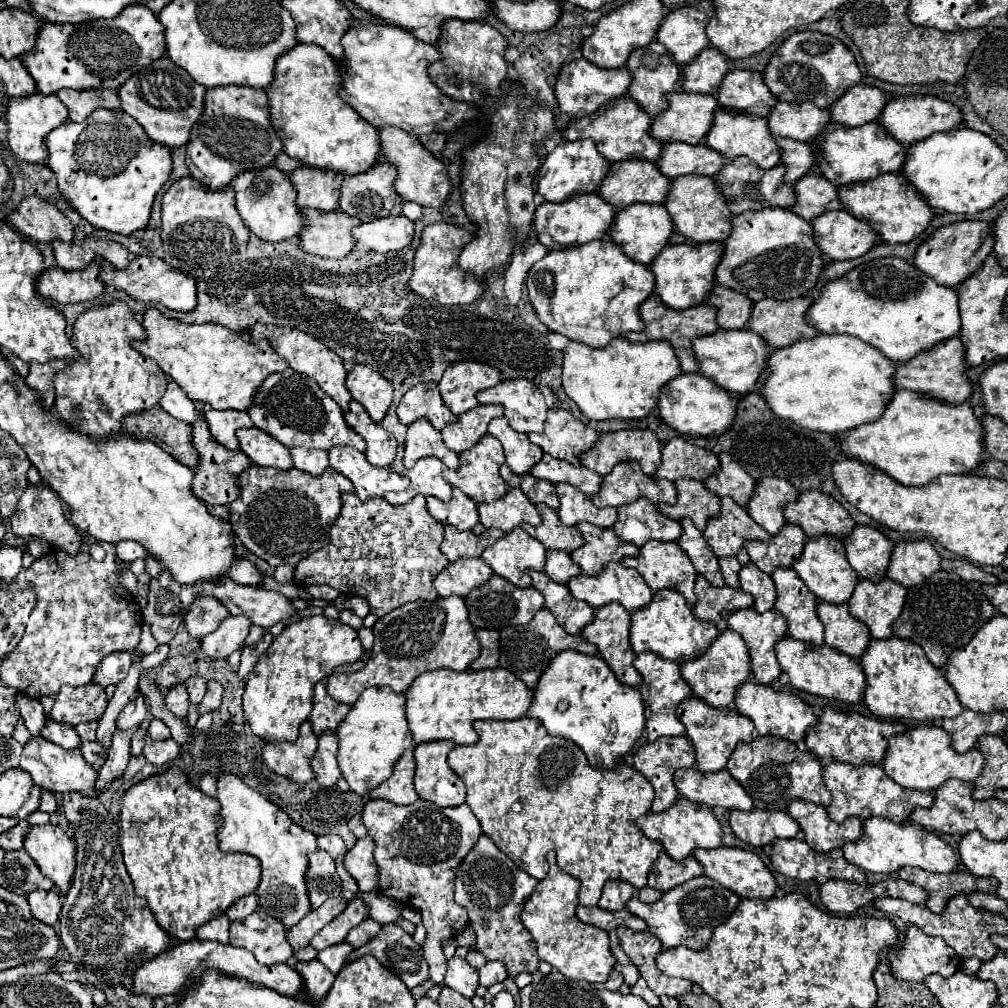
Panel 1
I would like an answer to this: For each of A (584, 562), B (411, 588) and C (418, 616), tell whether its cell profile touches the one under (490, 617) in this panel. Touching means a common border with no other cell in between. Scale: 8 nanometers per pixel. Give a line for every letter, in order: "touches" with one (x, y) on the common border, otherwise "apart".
A: apart
B: apart
C: touches (468, 614)

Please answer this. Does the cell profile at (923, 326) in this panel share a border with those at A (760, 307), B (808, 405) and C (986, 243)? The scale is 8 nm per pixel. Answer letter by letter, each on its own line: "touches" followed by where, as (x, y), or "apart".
A: touches (807, 320)
B: touches (863, 341)
C: touches (931, 276)

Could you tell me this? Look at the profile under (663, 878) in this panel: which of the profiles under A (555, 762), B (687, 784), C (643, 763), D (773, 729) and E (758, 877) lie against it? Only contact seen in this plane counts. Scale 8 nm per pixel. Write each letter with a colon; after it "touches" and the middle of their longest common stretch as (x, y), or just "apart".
A: touches (652, 867)
B: apart
C: apart
D: apart
E: touches (699, 863)

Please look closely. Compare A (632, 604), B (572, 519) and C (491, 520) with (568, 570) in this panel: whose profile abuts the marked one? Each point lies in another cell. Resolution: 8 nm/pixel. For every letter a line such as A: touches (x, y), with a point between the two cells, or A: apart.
A: touches (574, 576)
B: apart
C: apart

